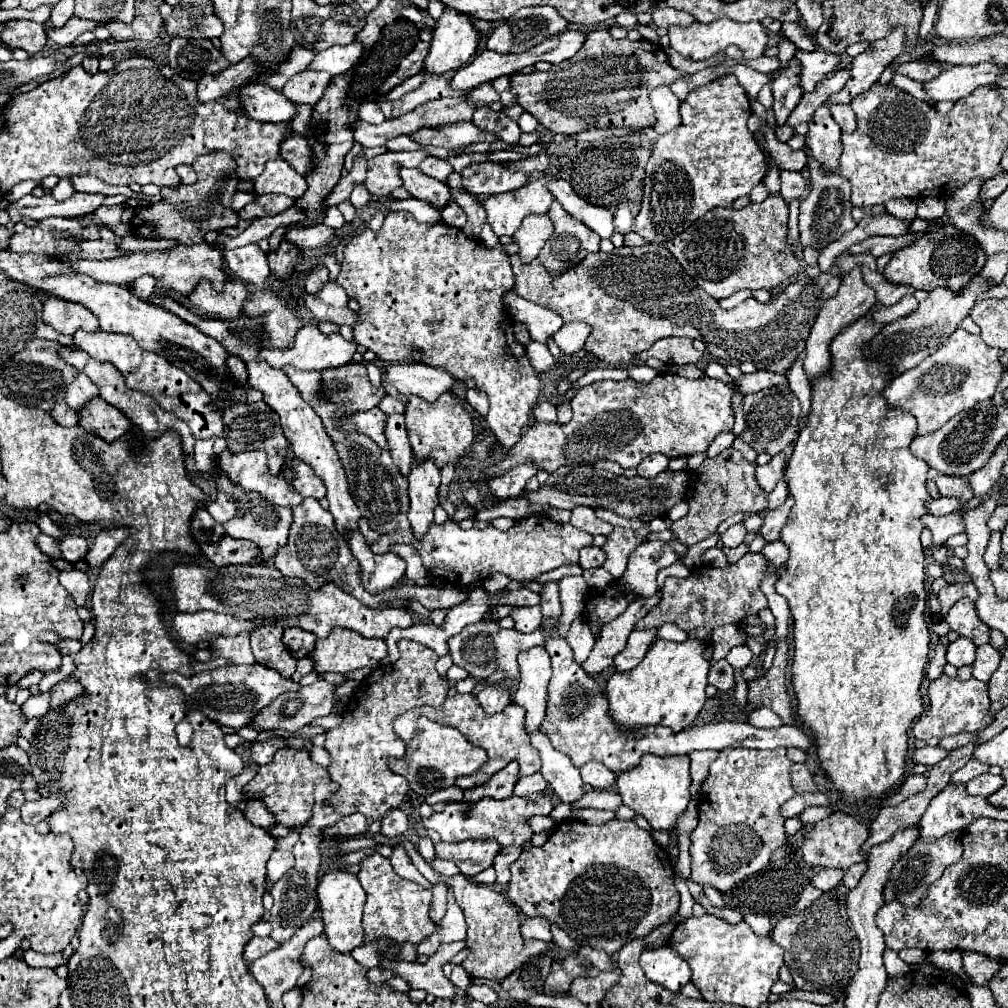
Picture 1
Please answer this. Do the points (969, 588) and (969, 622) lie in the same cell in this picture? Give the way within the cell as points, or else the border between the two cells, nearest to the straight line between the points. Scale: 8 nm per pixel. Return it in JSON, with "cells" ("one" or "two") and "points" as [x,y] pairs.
{"cells":"two","points":[[944,618],[947,617],[949,610],[961,598],[967,597],[968,599],[975,601]]}

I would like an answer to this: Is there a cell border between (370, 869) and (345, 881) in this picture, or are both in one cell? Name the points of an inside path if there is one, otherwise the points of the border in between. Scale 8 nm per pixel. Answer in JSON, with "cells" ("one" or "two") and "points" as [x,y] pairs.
{"cells":"two","points":[[358,875],[359,882],[366,892],[366,904],[362,919],[364,941]]}

